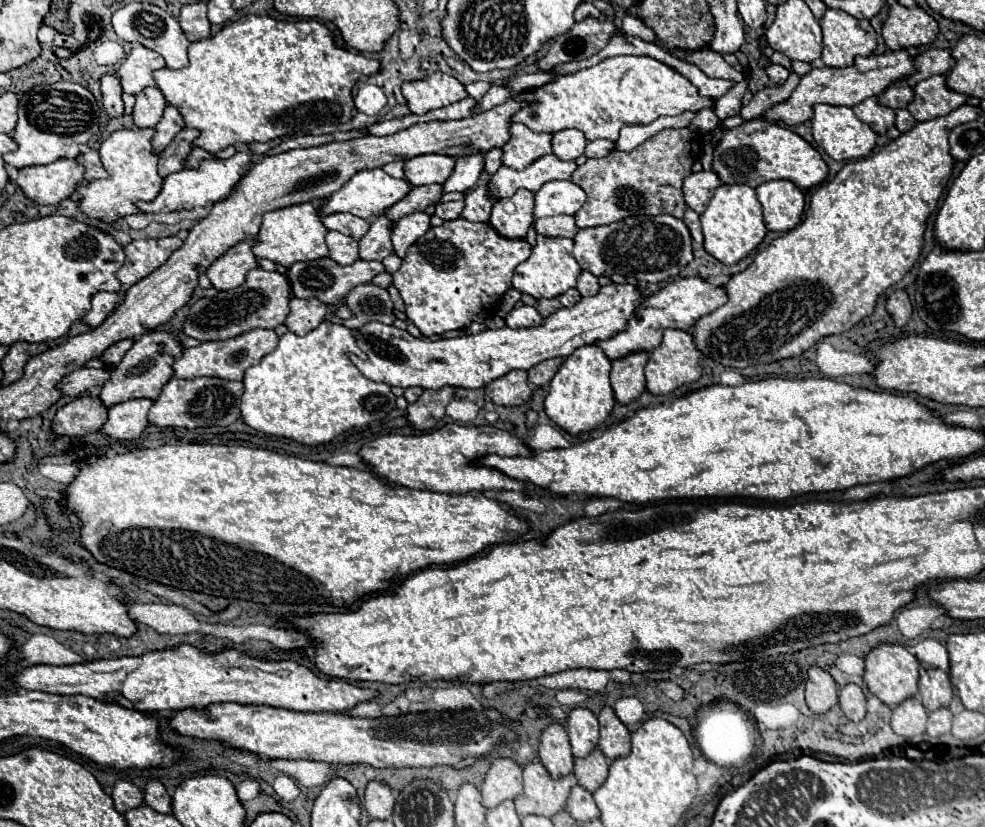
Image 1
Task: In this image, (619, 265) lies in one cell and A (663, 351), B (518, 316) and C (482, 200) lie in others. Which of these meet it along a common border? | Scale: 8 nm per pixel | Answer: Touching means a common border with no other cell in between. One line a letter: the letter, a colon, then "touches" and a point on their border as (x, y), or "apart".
A: apart
B: apart
C: apart

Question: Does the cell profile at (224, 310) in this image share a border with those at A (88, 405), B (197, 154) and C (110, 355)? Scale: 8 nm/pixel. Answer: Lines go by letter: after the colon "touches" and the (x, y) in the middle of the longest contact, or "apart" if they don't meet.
A: apart
B: apart
C: apart

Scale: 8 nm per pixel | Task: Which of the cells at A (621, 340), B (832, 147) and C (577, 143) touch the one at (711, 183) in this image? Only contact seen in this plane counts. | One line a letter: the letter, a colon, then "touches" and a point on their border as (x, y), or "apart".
A: apart
B: apart
C: apart

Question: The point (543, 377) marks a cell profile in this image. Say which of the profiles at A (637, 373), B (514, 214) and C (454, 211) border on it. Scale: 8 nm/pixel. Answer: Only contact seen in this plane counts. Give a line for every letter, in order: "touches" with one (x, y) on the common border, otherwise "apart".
A: apart
B: apart
C: apart

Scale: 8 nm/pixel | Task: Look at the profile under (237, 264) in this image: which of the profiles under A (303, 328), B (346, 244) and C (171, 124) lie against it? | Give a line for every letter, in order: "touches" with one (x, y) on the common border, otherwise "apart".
A: apart
B: apart
C: apart

